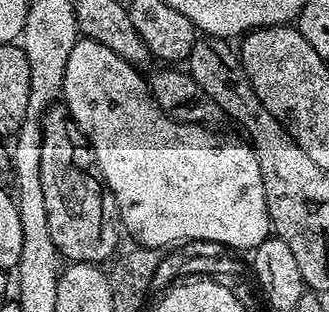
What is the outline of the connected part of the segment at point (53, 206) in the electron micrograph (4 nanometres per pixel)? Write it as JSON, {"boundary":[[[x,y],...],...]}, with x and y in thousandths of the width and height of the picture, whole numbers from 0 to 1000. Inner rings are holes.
{"boundary":[[[188,333],[155,340],[128,375],[122,590],[134,590],[134,679],[146,692],[146,744],[158,744],[158,782],[170,782],[179,817],[213,846],[310,846],[319,827],[350,824],[347,798],[359,788],[359,660],[280,542],[286,529],[286,478],[225,394],[213,356]]]}

